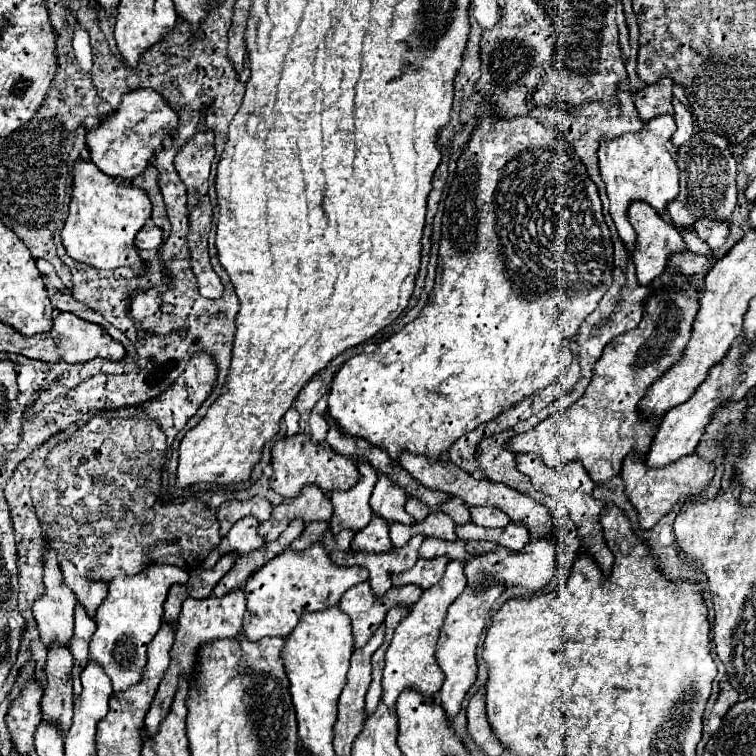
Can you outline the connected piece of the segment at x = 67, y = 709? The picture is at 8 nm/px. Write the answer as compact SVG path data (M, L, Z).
M51 646L45 664L47 688L41 698L41 714L45 722L53 722L63 730L63 734L69 730L73 718L71 668L73 668L71 652L61 646Z

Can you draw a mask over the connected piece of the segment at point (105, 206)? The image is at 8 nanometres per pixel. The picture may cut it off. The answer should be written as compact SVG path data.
M79 160L75 164L69 216L61 230L63 246L73 260L99 270L115 270L125 266L141 276L145 272L145 262L139 256L133 240L149 218L151 202L143 190L117 184L115 178L103 174L89 160Z

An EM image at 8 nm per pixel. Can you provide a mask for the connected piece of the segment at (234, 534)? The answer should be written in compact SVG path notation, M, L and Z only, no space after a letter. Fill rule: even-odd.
M247 516L247 518L241 518L231 530L229 534L221 540L221 544L213 550L213 554L209 554L205 560L203 560L203 568L213 568L217 564L217 560L225 554L251 554L253 550L259 550L265 542L263 538L257 534L257 520L253 516Z

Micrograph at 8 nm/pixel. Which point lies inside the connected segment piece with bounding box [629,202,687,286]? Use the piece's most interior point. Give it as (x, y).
(657, 240)

